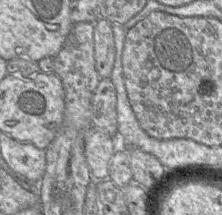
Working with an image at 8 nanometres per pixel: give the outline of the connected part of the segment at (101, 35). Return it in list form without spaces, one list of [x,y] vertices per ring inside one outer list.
[[[100,17],[94,24],[94,59],[100,78],[110,78],[115,60],[112,23]]]

